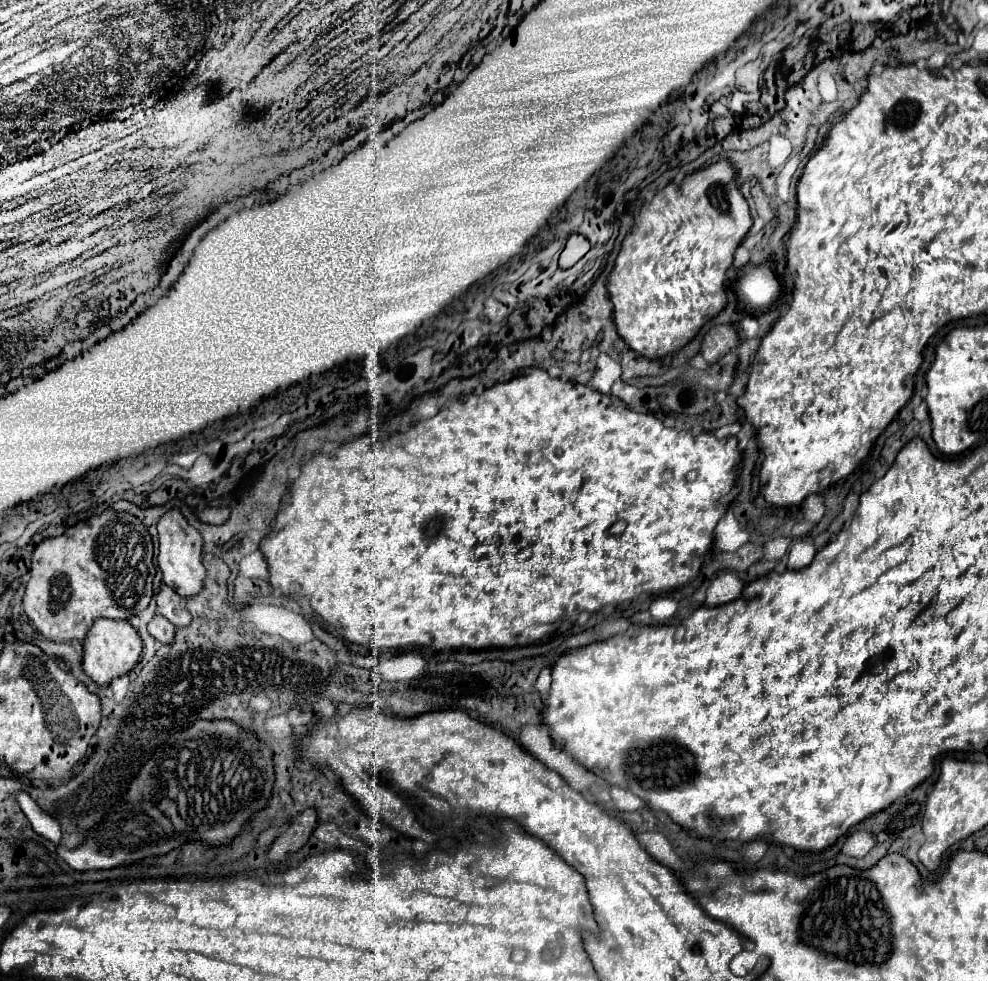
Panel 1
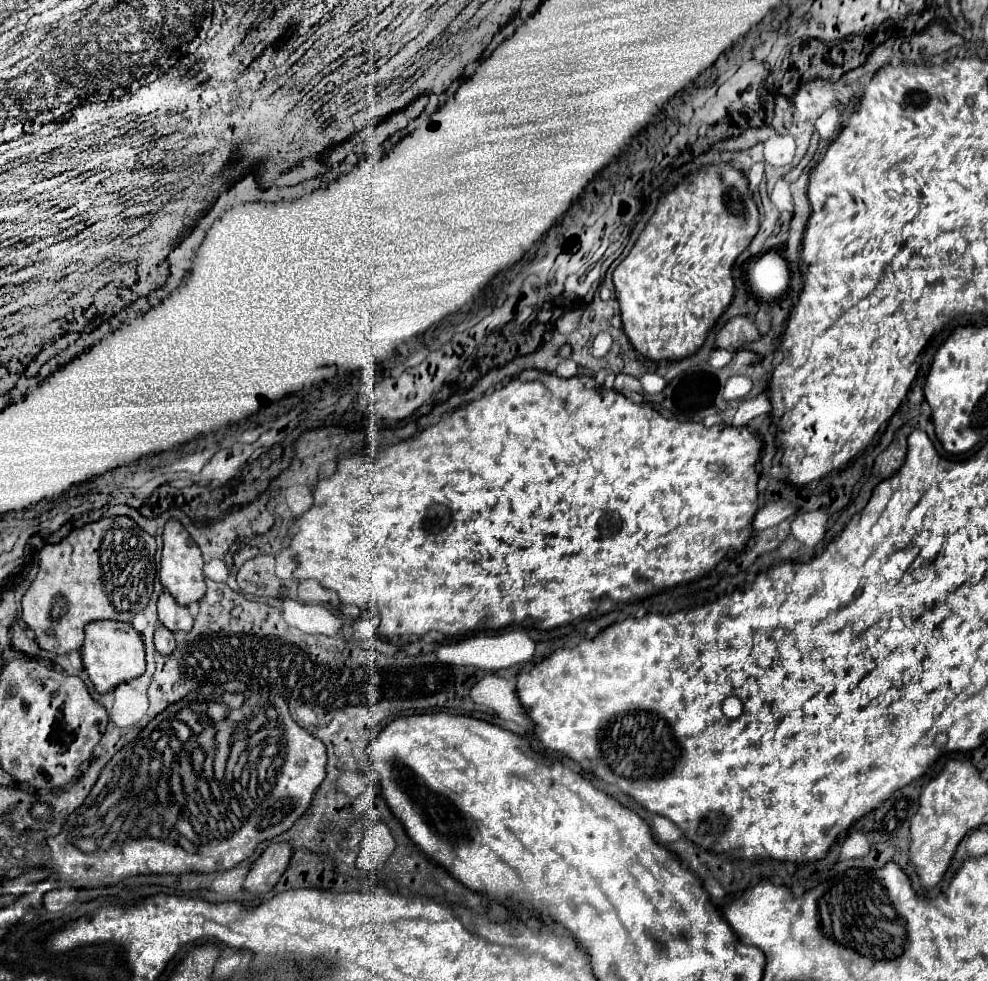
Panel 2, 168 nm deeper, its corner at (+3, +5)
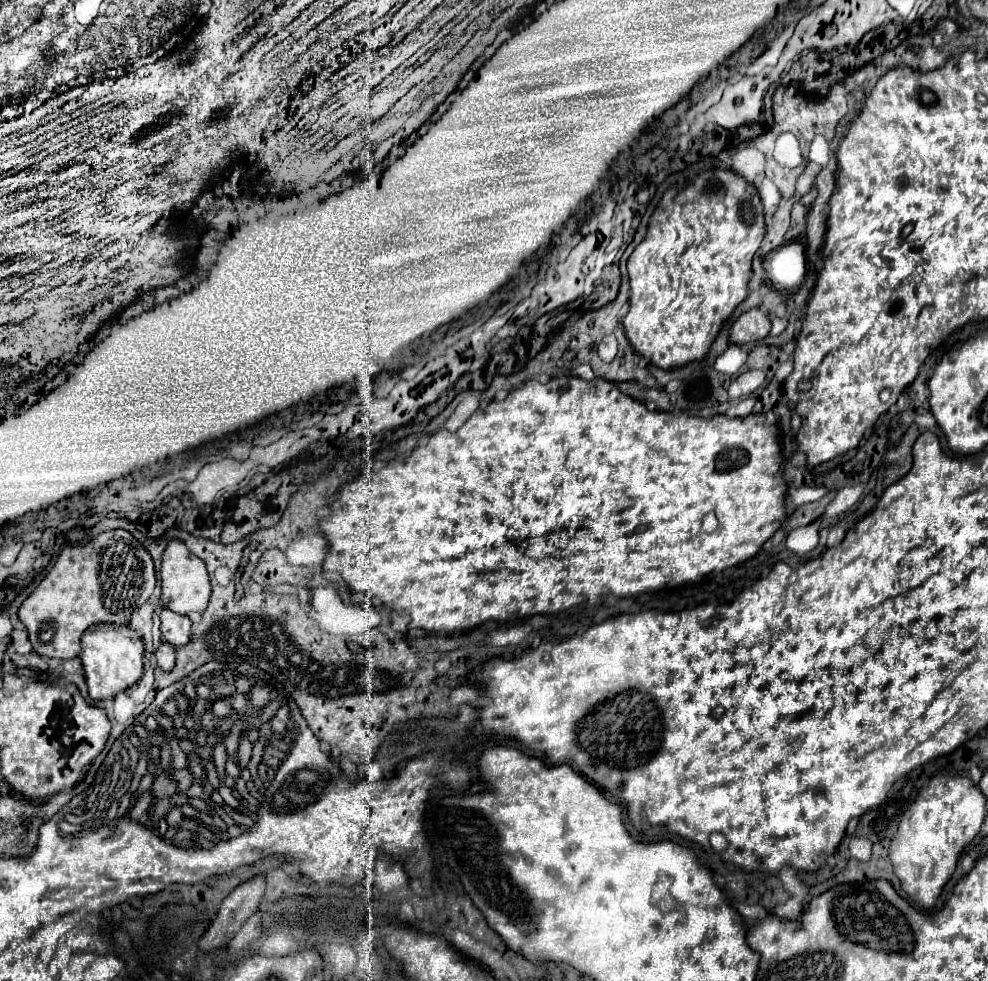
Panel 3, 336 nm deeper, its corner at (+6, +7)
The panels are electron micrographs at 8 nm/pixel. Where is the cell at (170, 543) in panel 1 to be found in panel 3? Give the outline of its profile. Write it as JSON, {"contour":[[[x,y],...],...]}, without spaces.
{"contour":[[[172,539],[162,553],[162,605],[180,615],[188,615],[192,611],[202,613],[208,605],[210,591],[212,589],[204,561],[194,557],[194,553],[190,553],[182,541]]]}

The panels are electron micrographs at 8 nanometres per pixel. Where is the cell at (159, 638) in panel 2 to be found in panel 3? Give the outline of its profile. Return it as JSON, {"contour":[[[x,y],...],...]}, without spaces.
{"contour":[[[162,641],[156,649],[158,667],[164,671],[170,671],[174,667],[174,657],[176,657],[176,649],[172,645],[166,645],[166,641]]]}

